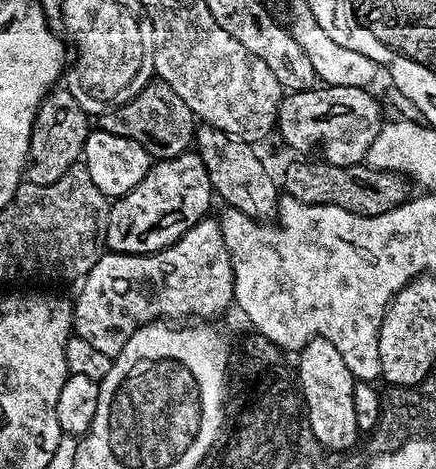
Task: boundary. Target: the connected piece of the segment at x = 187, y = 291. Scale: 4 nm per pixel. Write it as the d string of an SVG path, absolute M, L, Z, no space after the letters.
M205 216L177 242L159 250L157 254L101 254L80 287L80 295L74 298L72 307L75 337L86 340L92 347L99 348L114 359L118 352L122 352L122 348L126 348L126 340L130 340L130 336L134 336L134 332L138 332L138 328L148 322L212 320L215 314L222 313L228 305L231 307L234 302L234 268L230 264L230 252L226 252L226 240L222 240L219 221L215 217Z

